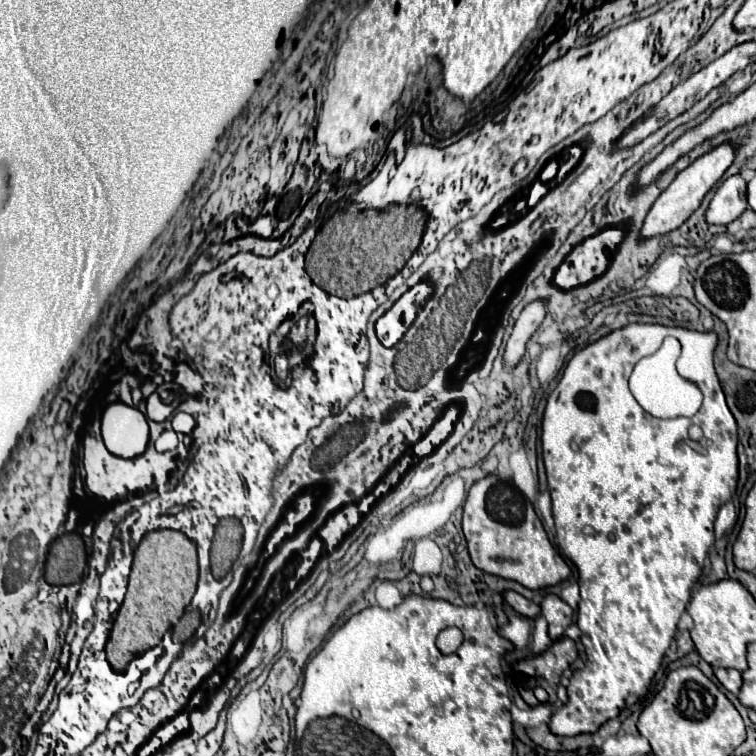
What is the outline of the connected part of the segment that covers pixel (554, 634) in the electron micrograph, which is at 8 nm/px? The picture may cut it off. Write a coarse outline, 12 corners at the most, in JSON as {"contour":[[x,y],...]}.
{"contour":[[559,596],[541,602],[551,640],[559,640],[573,622],[573,610]]}

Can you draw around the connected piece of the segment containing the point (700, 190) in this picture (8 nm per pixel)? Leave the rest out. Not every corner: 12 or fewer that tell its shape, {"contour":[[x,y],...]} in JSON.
{"contour":[[721,144],[679,172],[641,226],[641,240],[677,230],[733,162]]}

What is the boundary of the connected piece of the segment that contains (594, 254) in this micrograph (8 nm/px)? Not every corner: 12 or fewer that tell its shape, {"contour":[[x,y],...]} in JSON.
{"contour":[[623,228],[577,244],[553,284],[569,290],[601,276]]}

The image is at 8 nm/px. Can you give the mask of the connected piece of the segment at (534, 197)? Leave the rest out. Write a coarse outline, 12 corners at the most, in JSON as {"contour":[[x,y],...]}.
{"contour":[[541,180],[531,182],[527,194],[529,202],[537,202],[545,190]]}

